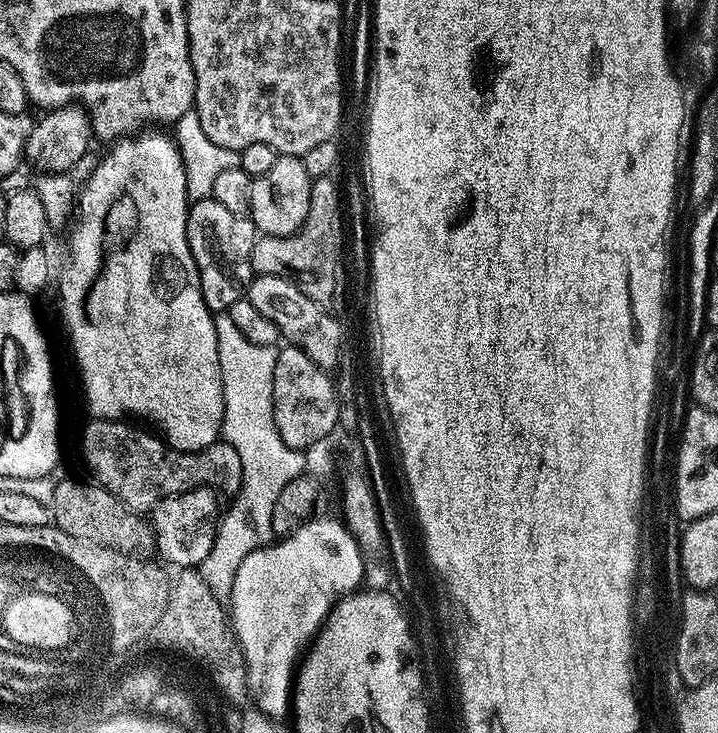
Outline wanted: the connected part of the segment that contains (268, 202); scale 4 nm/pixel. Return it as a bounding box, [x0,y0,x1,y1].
[250,155,313,236]

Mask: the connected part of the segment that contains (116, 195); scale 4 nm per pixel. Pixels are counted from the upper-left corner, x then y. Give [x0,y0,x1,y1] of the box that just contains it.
[60,134,224,452]

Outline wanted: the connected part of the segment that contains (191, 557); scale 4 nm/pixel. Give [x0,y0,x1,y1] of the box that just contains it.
[150,488,222,569]

